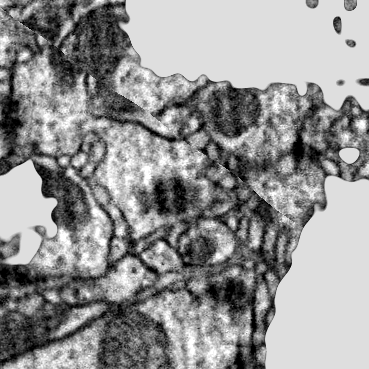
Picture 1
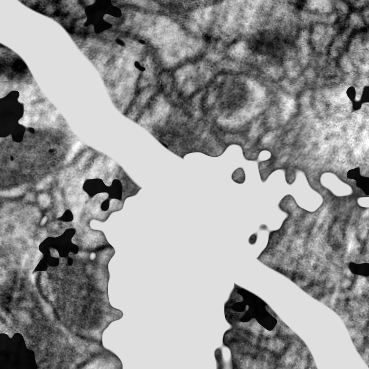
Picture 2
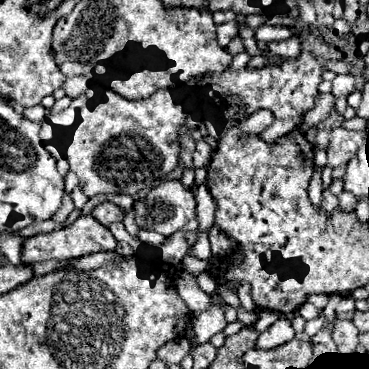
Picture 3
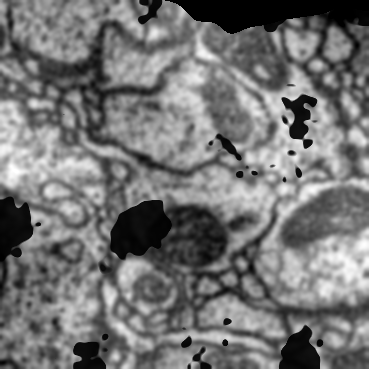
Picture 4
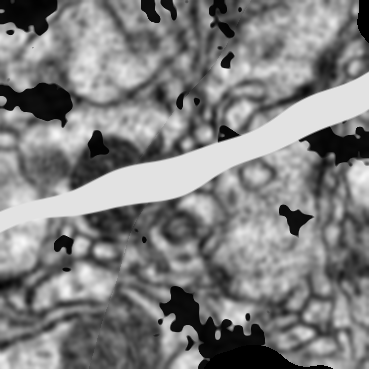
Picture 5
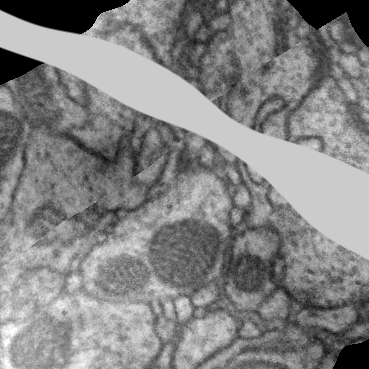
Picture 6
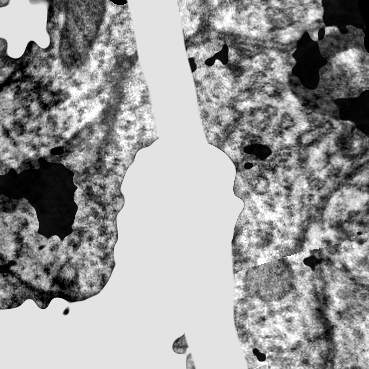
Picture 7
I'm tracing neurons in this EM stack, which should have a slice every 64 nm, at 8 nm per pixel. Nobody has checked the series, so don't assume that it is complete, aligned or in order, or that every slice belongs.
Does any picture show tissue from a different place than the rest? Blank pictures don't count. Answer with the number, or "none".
7

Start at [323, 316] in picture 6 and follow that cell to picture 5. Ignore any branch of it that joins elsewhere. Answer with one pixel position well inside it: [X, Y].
[235, 315]

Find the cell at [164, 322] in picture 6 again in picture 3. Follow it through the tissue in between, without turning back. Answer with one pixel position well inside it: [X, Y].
[69, 207]

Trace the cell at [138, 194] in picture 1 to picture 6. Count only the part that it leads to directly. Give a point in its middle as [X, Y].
[164, 249]

